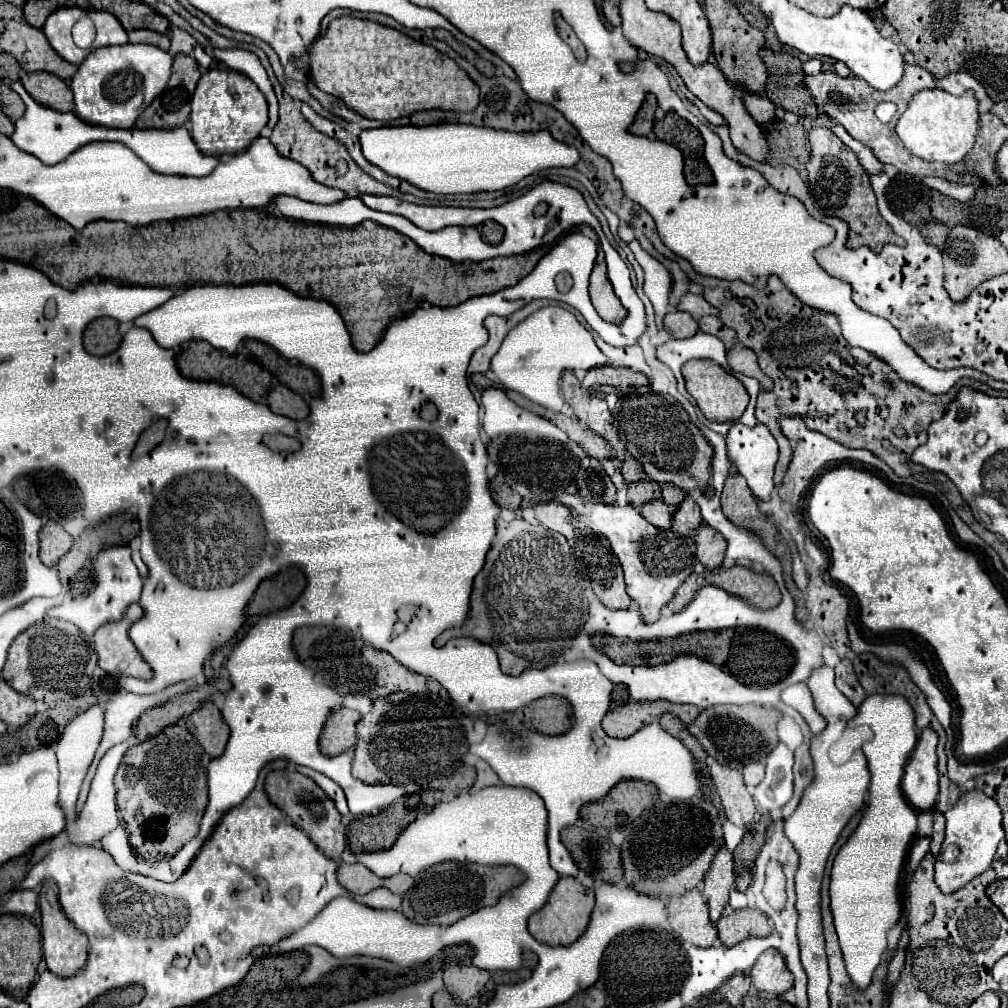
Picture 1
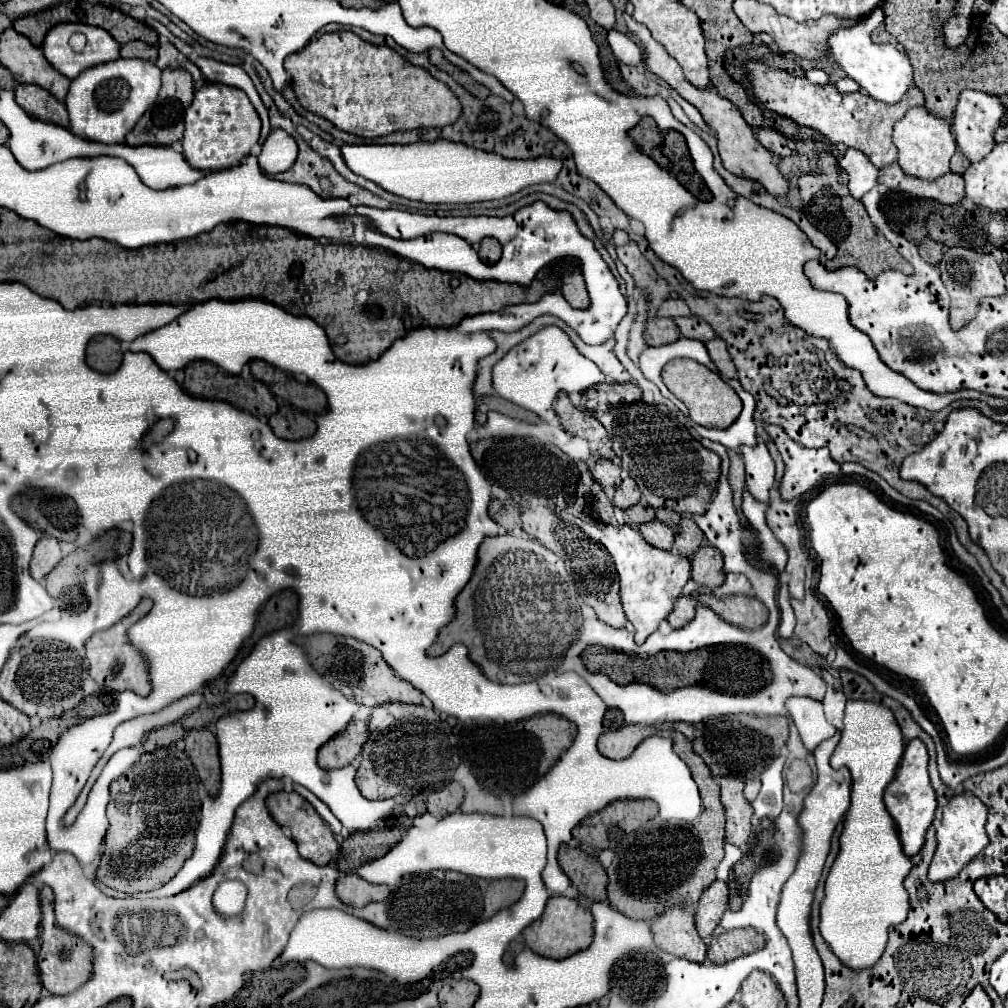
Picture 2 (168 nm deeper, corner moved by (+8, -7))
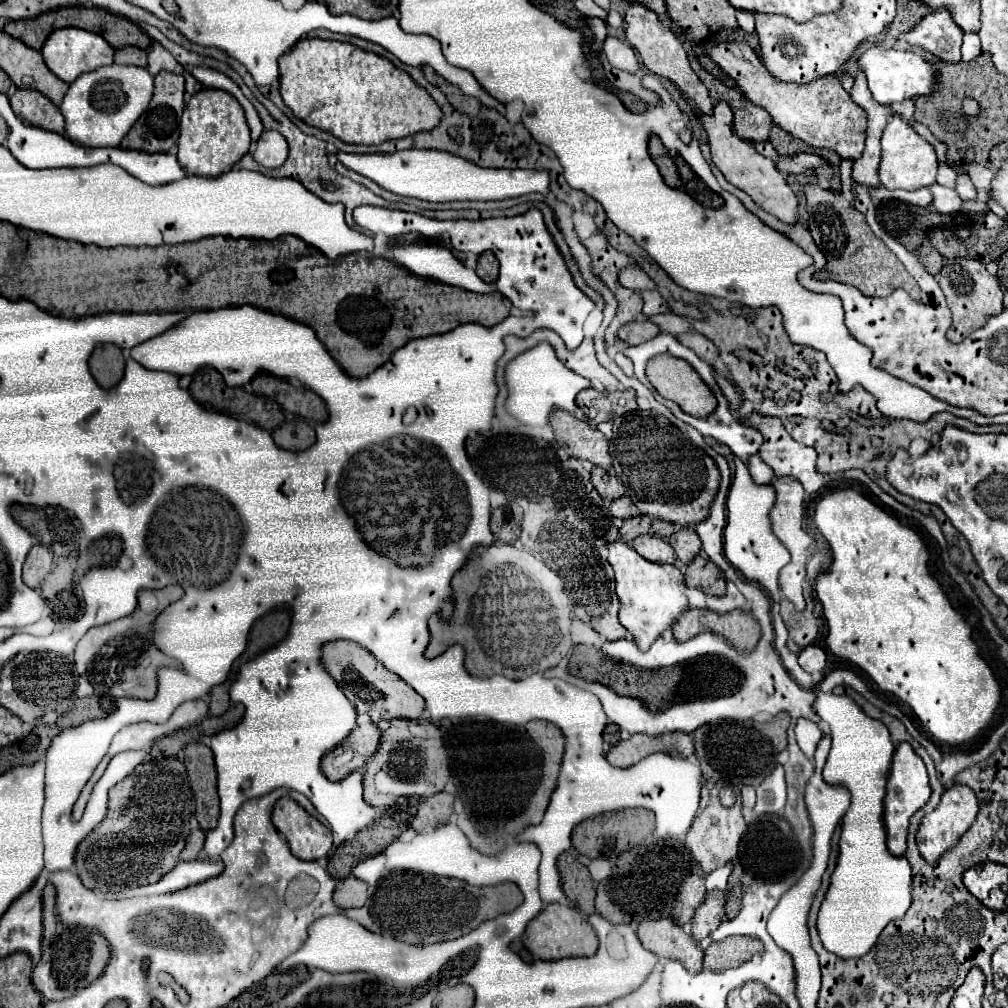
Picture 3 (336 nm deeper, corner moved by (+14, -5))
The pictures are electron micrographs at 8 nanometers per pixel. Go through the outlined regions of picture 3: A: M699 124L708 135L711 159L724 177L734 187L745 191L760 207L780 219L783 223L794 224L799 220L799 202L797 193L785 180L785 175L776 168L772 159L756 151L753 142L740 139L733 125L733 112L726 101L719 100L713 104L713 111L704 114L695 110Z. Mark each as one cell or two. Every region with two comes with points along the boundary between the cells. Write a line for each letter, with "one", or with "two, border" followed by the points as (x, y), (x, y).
A: one

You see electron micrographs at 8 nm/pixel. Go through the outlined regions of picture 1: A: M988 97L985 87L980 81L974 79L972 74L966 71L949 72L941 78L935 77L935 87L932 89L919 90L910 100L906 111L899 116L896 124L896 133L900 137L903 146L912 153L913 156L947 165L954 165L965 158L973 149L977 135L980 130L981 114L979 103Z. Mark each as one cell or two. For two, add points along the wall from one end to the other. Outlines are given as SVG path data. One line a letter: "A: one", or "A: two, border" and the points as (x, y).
A: two, border (935, 87), (940, 87), (954, 94), (960, 94), (966, 89), (971, 89), (979, 102)

